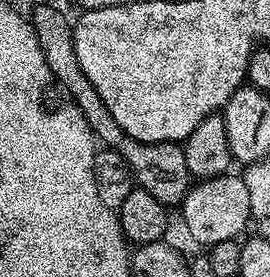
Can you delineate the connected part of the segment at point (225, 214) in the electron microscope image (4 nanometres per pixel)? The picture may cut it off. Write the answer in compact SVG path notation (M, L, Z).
M230 172L221 174L218 178L207 178L190 185L187 196L181 201L179 207L181 218L185 221L185 230L198 242L202 248L219 244L219 240L240 239L245 234L244 224L253 217L251 212L251 199L247 193L247 184L240 173Z

